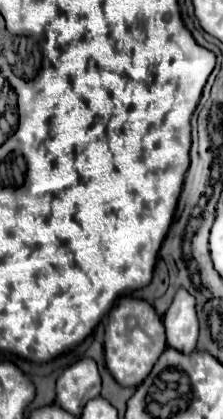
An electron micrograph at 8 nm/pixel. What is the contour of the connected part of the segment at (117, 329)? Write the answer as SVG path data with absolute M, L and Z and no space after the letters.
M121 297L113 311L109 311L109 321L105 327L105 363L113 379L121 387L137 387L137 383L149 375L149 367L157 363L157 355L161 355L165 347L165 327L155 309L143 299Z

